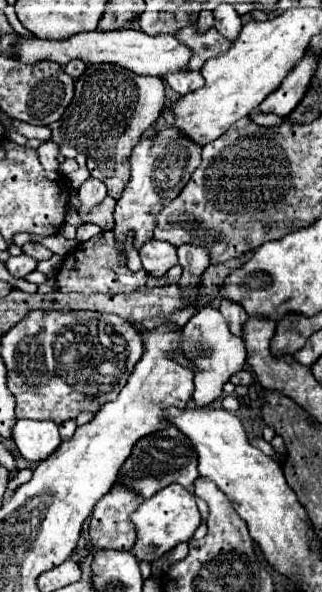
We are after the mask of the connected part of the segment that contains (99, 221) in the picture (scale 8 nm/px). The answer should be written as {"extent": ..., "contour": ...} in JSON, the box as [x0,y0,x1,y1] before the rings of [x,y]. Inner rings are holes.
{"extent":[80,197,116,231],"contour":[[[106,197],[96,209],[92,209],[92,213],[80,213],[82,221],[86,223],[94,223],[98,227],[102,227],[102,231],[110,231],[112,229],[112,213],[114,213],[114,205],[116,205],[116,199],[112,197]]]}

